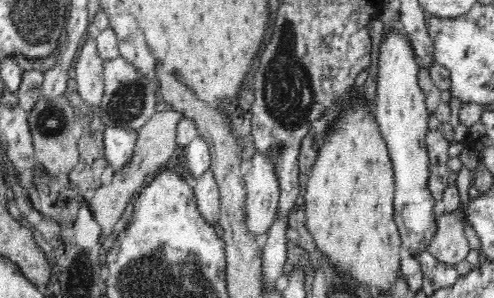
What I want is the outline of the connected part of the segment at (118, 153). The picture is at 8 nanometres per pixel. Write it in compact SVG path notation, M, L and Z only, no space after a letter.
M107 127L104 131L104 158L114 171L129 163L137 140L137 131Z

